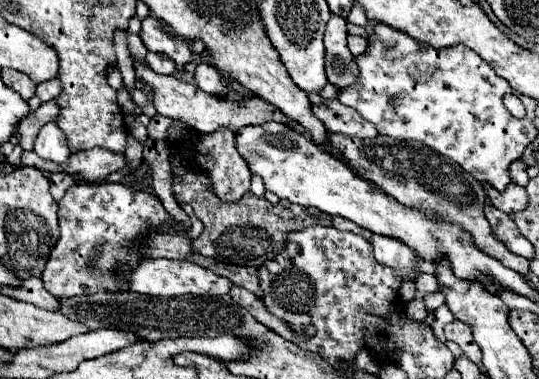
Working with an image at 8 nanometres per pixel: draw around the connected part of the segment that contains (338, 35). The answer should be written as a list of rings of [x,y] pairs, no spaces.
[[[332,16],[326,24],[324,46],[326,46],[326,76],[328,82],[334,84],[338,90],[344,86],[352,86],[358,78],[356,58],[348,50],[346,44],[346,20],[340,16]]]

